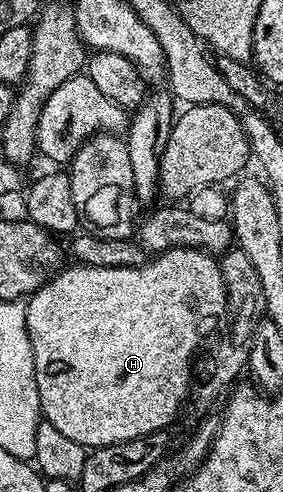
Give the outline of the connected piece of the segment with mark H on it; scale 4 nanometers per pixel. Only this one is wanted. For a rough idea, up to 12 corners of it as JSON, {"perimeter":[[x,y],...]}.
{"perimeter":[[217,256],[78,262],[26,303],[43,418],[85,449],[171,428]]}

